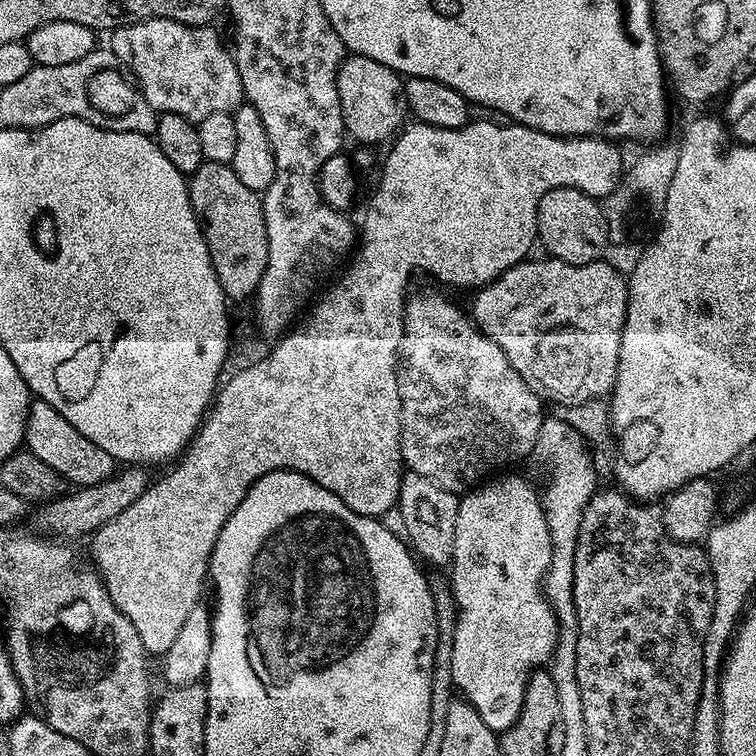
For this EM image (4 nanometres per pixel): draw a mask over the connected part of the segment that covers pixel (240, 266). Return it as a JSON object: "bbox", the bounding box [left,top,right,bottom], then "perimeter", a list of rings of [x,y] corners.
{"bbox":[188,160,268,301],"perimeter":[[[205,160],[204,165],[191,173],[188,180],[188,193],[192,209],[200,219],[200,228],[204,231],[206,246],[210,250],[210,258],[214,270],[218,274],[218,282],[222,286],[225,297],[229,301],[244,300],[255,293],[262,282],[262,274],[268,265],[268,235],[264,221],[264,201],[250,186],[246,186],[234,174],[231,164],[219,164],[213,160]]]}

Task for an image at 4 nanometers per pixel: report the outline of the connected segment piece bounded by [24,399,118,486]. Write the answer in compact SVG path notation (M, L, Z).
M33 399L28 405L28 421L24 431L24 444L27 451L33 452L46 466L50 466L60 476L61 481L72 483L72 486L85 486L102 483L118 471L118 461L102 446L94 446L90 438L78 434L54 406L45 400Z

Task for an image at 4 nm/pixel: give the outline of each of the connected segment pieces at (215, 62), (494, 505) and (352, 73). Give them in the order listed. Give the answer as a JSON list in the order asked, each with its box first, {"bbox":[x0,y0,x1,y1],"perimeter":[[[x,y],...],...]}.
[{"bbox":[111,20,245,122],"perimeter":[[[140,20],[136,24],[123,24],[121,28],[111,29],[111,51],[136,75],[146,102],[159,114],[182,114],[182,118],[199,122],[210,114],[235,112],[245,103],[242,78],[238,74],[235,55],[220,41],[215,27],[195,28],[189,24],[179,24],[173,20]]]},{"bbox":[450,474,558,734],"perimeter":[[[508,474],[481,483],[460,500],[450,565],[452,594],[456,598],[454,607],[458,613],[451,634],[454,688],[467,704],[478,710],[482,722],[491,724],[497,734],[503,734],[524,709],[526,678],[541,667],[540,660],[547,661],[555,652],[558,635],[556,615],[550,611],[548,600],[542,594],[550,549],[541,493],[532,492],[532,484],[524,476],[504,475]]]},{"bbox":[336,54,409,146],"perimeter":[[[348,54],[336,72],[336,81],[340,109],[344,115],[344,130],[351,139],[353,136],[357,140],[357,145],[373,146],[383,140],[388,142],[401,131],[404,116],[409,115],[401,73],[390,66],[382,66],[382,62],[374,62],[374,58]]]}]

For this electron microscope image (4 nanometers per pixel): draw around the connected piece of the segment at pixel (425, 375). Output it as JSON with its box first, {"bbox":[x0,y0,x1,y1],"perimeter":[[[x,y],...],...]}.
{"bbox":[398,291,546,494],"perimeter":[[[413,291],[409,295],[404,305],[404,337],[399,359],[402,361],[398,368],[402,402],[400,449],[407,471],[430,478],[445,492],[464,494],[497,470],[507,469],[504,468],[507,464],[535,453],[538,430],[546,418],[545,405],[518,378],[498,344],[481,332],[471,315],[454,301],[447,300],[440,292]]]}

